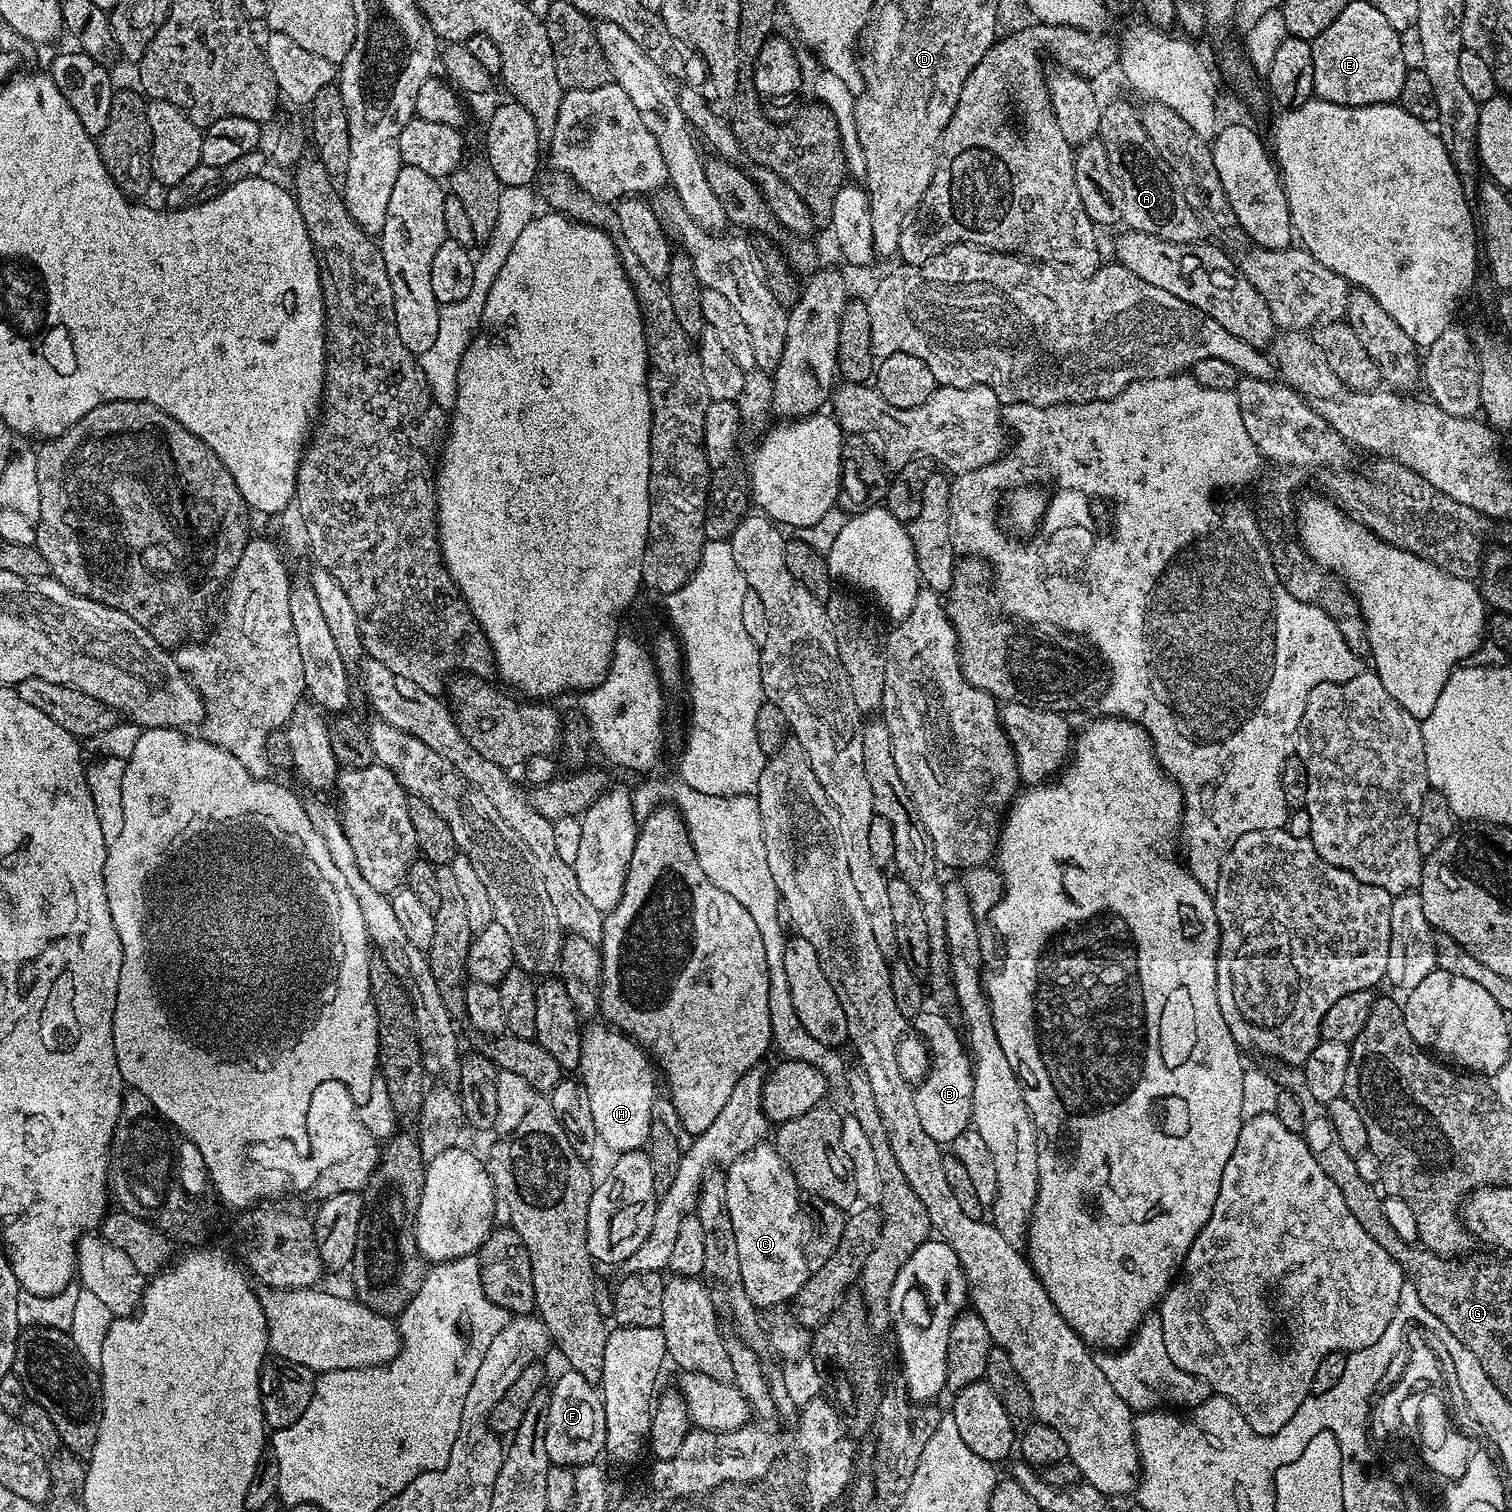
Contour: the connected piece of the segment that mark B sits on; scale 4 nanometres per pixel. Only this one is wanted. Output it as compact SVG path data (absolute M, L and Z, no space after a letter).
M921 1010L919 1014L912 1018L915 1030L924 1038L928 1052L932 1058L930 1070L924 1082L915 1089L915 1109L918 1118L921 1119L921 1125L926 1134L930 1135L936 1144L941 1146L951 1145L951 1142L971 1125L973 1108L973 1076L972 1065L969 1053L957 1030L951 1022L938 1012L928 1012Z

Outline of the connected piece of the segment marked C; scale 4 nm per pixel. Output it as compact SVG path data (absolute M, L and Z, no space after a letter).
M765 1142L727 1165L724 1181L726 1182L726 1210L730 1210L730 1222L734 1222L734 1239L738 1242L738 1266L742 1266L742 1282L746 1286L746 1294L750 1294L750 1302L754 1302L757 1309L765 1310L764 1308L772 1308L775 1304L784 1304L787 1300L788 1303L795 1301L798 1290L802 1290L810 1273L806 1266L806 1254L802 1254L802 1242L804 1241L804 1218L800 1210L802 1193L794 1174L790 1174L790 1166L786 1166L786 1162L779 1156L771 1143Z

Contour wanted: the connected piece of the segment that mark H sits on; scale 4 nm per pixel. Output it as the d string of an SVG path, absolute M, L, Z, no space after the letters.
M601 1025L587 1027L581 1033L578 1076L586 1086L586 1094L590 1094L590 1110L594 1114L599 1143L603 1147L605 1144L612 1154L638 1152L650 1138L658 1099L658 1076L653 1061L637 1042L617 1029Z

